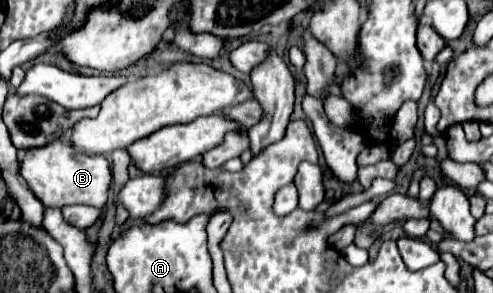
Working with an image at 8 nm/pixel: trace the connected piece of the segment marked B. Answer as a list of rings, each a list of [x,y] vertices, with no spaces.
[[[60,140],[50,146],[24,150],[20,156],[20,176],[26,180],[28,188],[44,206],[62,208],[66,204],[86,204],[94,208],[104,208],[108,200],[110,186],[110,168],[104,156],[90,156],[76,152],[74,146],[62,144]]]

